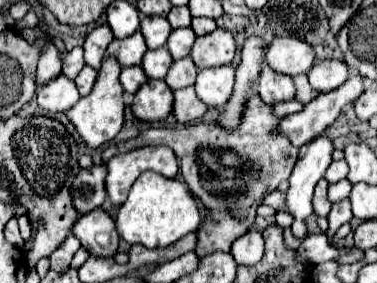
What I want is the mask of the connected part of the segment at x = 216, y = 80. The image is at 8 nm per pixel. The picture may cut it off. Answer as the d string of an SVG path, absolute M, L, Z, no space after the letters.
M231 65L215 67L215 69L201 69L197 75L197 97L215 109L223 109L225 103L231 99L235 83L235 69Z

